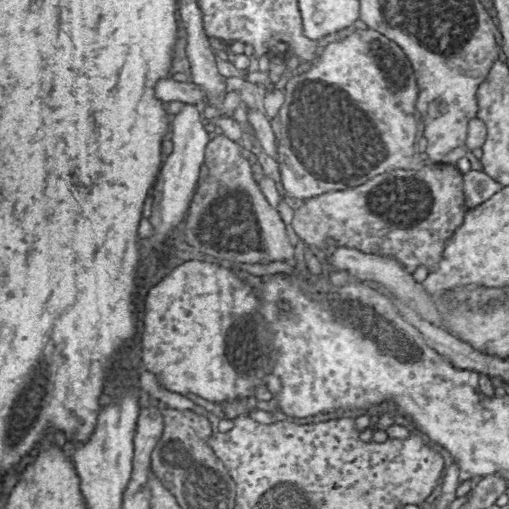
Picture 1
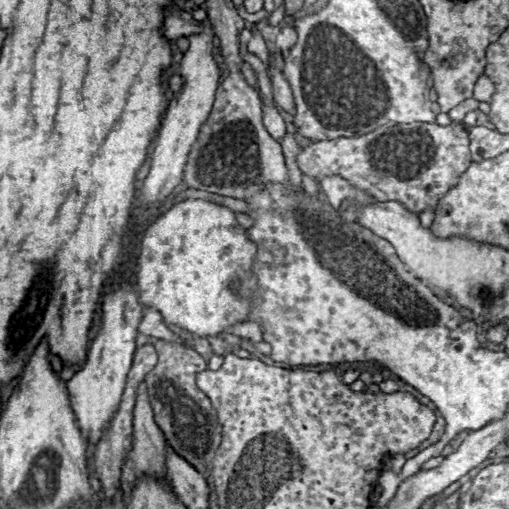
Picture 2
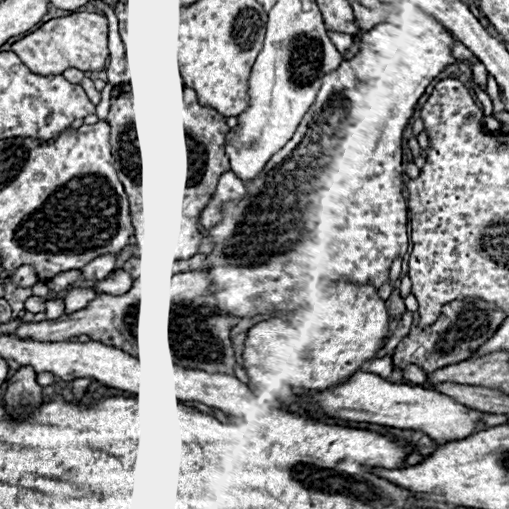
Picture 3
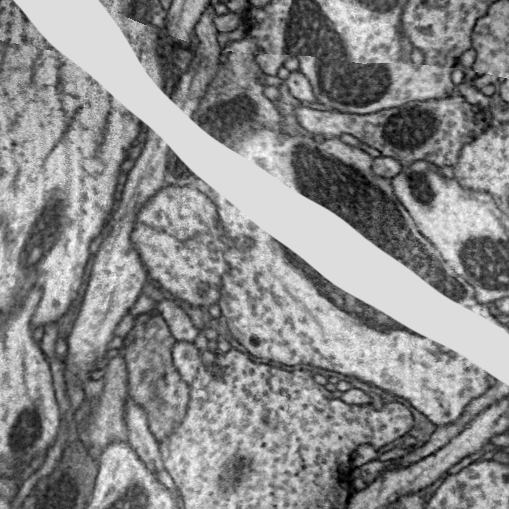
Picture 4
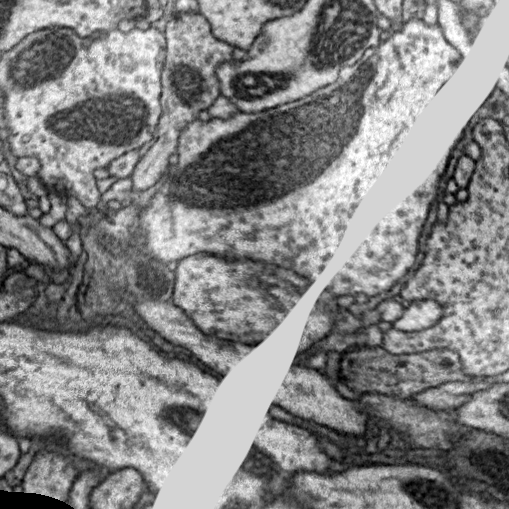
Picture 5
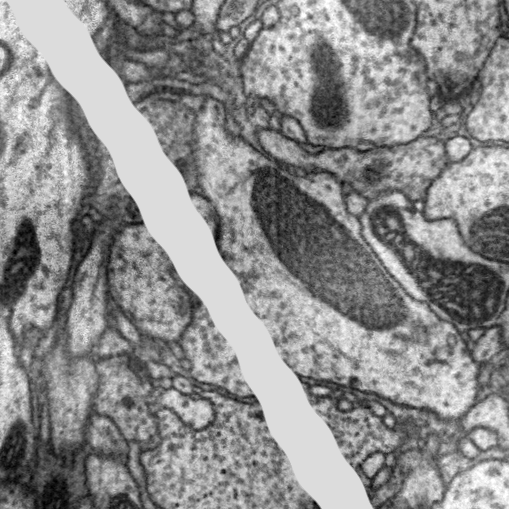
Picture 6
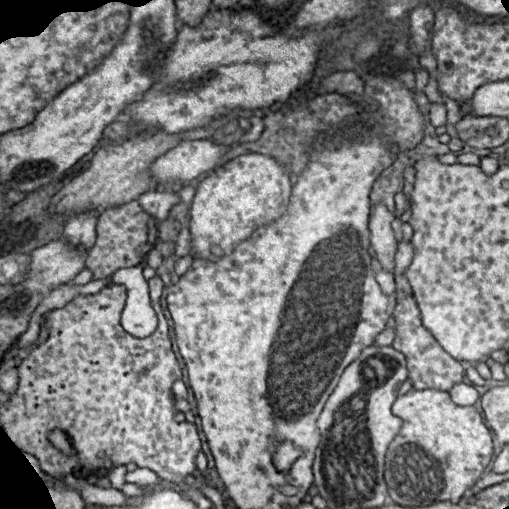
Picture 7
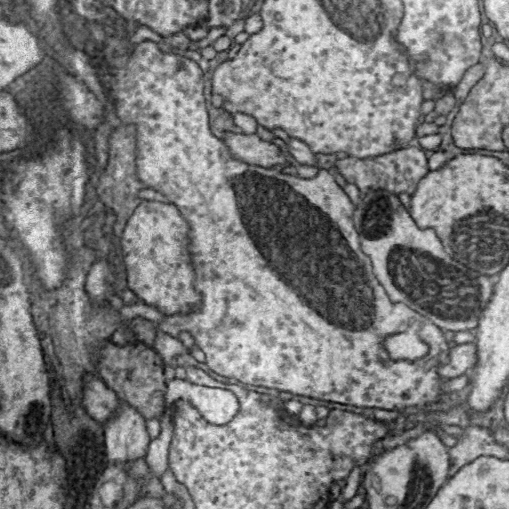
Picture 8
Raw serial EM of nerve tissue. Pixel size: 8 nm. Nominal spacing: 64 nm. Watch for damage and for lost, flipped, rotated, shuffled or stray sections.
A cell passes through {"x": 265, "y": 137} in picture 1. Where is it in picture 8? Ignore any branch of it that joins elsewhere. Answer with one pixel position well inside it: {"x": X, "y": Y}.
{"x": 302, "y": 154}

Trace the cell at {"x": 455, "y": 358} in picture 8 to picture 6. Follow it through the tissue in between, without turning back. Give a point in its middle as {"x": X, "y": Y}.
{"x": 489, "y": 346}

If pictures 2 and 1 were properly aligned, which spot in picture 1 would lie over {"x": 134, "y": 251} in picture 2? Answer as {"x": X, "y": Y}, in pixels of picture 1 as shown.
{"x": 135, "y": 316}

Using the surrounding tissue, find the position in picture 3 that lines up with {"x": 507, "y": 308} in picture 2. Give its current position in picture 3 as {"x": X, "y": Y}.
{"x": 316, "y": 35}

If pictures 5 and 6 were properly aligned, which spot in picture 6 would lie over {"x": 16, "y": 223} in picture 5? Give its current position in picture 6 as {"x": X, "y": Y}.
{"x": 213, "y": 18}

